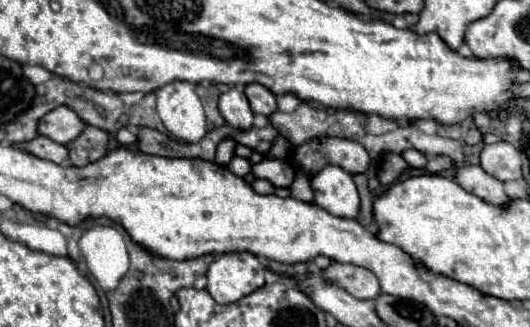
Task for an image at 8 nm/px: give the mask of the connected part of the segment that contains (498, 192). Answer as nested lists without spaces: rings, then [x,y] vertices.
[[[480,165],[456,167],[456,181],[462,185],[462,189],[474,193],[476,197],[482,197],[484,201],[490,201],[492,205],[506,205],[506,201],[510,201],[502,189],[504,183],[490,177]]]

